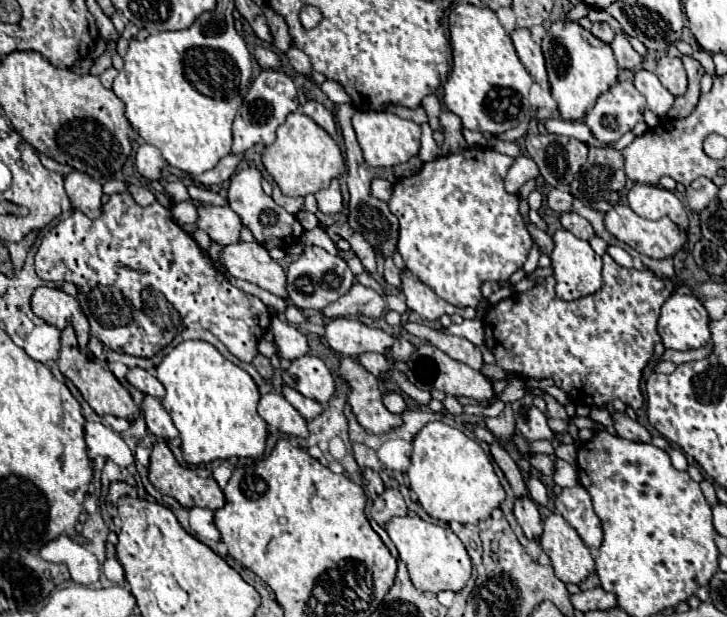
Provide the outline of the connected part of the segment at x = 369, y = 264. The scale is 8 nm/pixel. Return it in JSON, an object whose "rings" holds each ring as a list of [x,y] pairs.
{"rings":[[[353,232],[349,238],[349,244],[351,244],[353,252],[359,256],[363,268],[367,272],[375,272],[375,254],[373,254],[371,244],[365,240],[365,236],[361,236],[359,232]]]}

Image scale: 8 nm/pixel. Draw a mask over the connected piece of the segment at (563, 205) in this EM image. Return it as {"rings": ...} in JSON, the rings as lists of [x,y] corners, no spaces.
{"rings":[[[551,188],[547,198],[545,198],[545,204],[547,208],[555,210],[555,212],[569,212],[569,206],[573,202],[573,196],[569,192],[563,192],[559,188]]]}

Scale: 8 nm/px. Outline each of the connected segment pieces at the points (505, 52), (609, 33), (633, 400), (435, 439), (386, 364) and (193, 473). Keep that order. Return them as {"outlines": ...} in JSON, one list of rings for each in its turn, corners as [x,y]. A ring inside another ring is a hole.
{"outlines":[[[[469,2],[457,4],[449,14],[449,36],[453,68],[443,84],[443,104],[447,110],[457,114],[465,128],[481,134],[499,134],[521,124],[531,110],[529,90],[533,80],[495,12]]],[[[593,22],[593,26],[591,26],[591,32],[599,38],[599,40],[603,40],[603,42],[613,42],[613,38],[615,38],[615,32],[611,30],[611,26],[607,24],[607,22]]],[[[603,254],[603,288],[591,296],[583,296],[573,302],[559,300],[555,296],[555,280],[549,276],[543,284],[513,294],[507,300],[491,306],[487,316],[483,318],[485,326],[485,344],[493,352],[497,364],[487,366],[483,364],[481,374],[489,380],[505,378],[505,372],[513,372],[521,378],[553,378],[555,384],[569,394],[571,402],[587,406],[607,406],[613,398],[621,398],[625,404],[631,404],[635,410],[643,404],[643,394],[639,388],[643,368],[647,366],[649,358],[653,356],[653,346],[661,340],[657,334],[657,318],[663,302],[669,298],[671,290],[675,288],[673,282],[657,278],[649,270],[635,270],[619,266],[609,254]]],[[[443,422],[425,424],[413,438],[411,466],[407,470],[411,490],[417,494],[423,510],[441,522],[477,524],[505,500],[505,490],[483,448],[461,430]]],[[[363,354],[357,360],[375,376],[379,376],[381,372],[389,372],[393,368],[391,362],[385,356],[381,356],[381,354]]],[[[159,440],[153,450],[151,450],[151,464],[149,464],[149,480],[151,484],[167,494],[167,496],[173,496],[181,506],[185,508],[193,508],[193,506],[199,506],[199,508],[209,508],[209,510],[217,510],[225,504],[225,496],[223,496],[223,490],[217,486],[217,482],[211,478],[211,470],[207,468],[185,468],[181,466],[173,452],[169,450],[169,446],[165,444],[165,440]]]]}

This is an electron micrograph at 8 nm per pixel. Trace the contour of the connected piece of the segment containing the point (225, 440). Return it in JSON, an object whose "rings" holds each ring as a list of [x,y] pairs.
{"rings":[[[201,340],[181,342],[157,366],[157,378],[167,390],[161,404],[179,430],[187,464],[225,460],[231,456],[263,456],[267,424],[257,414],[257,384],[245,370],[223,358],[215,346]]]}

